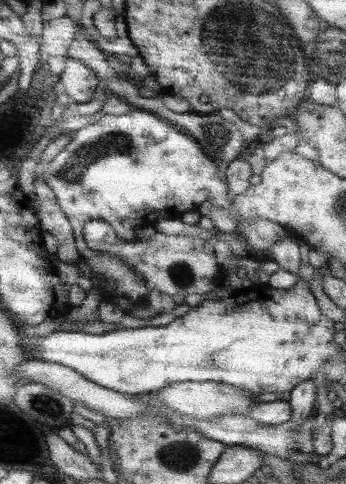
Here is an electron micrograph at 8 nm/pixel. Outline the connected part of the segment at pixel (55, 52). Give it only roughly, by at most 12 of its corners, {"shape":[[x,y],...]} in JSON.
{"shape":[[64,16],[44,22],[40,65],[67,57],[79,21]]}

